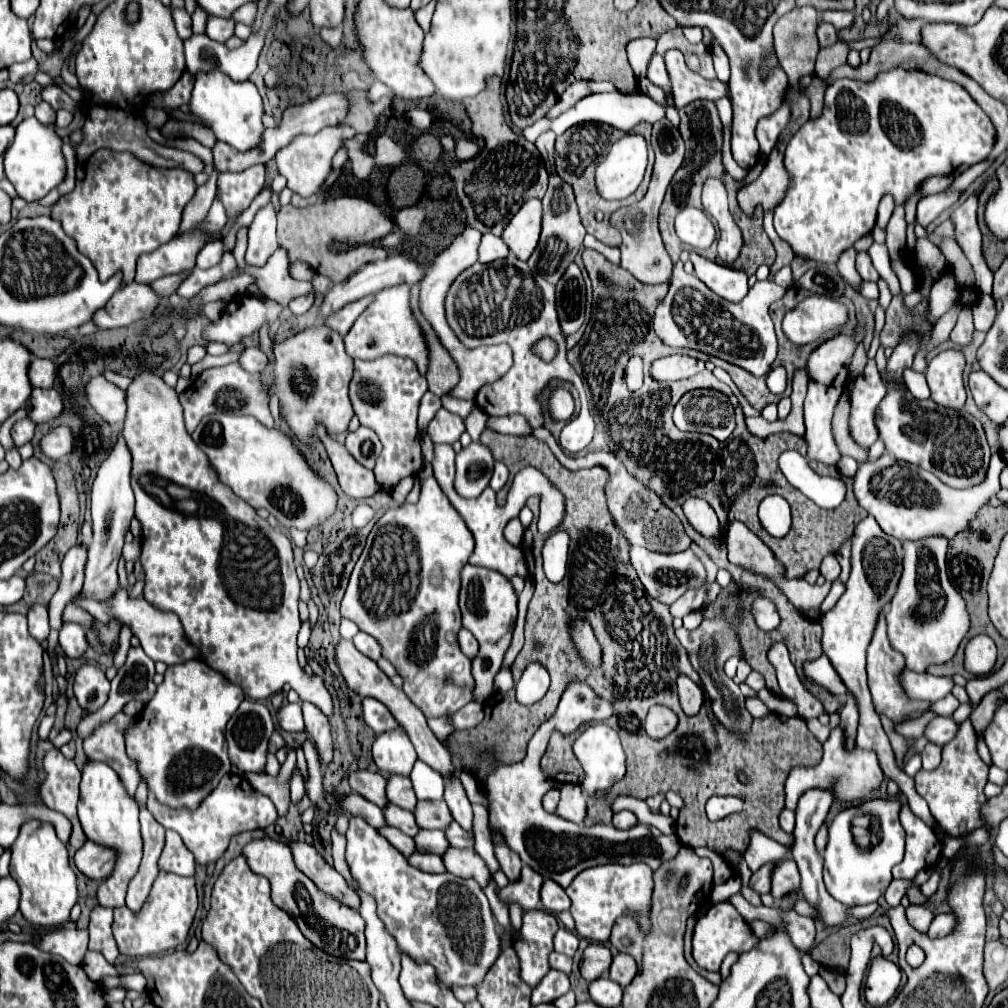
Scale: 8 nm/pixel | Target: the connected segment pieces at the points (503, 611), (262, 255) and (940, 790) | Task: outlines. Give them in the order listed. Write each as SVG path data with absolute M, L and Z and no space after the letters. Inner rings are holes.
M465 565L461 571L461 591L459 591L459 607L463 617L463 627L475 635L479 641L479 655L473 659L473 679L479 683L479 689L493 689L493 677L501 669L503 651L507 651L517 615L515 607L515 591L511 581L497 571Z
M269 203L255 215L249 227L249 247L245 259L249 265L261 267L267 263L267 259L275 253L277 247L279 245L275 239L275 211Z
M963 721L957 729L957 735L943 745L943 761L933 771L919 771L915 775L917 793L927 801L931 815L941 825L941 829L953 837L967 835L969 831L983 825L979 821L979 807L985 803L983 787L987 783L987 765L977 755L977 733L971 721Z

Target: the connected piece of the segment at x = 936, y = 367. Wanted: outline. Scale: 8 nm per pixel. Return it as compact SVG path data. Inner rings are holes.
M943 351L927 367L927 383L931 389L931 399L947 409L963 409L965 387L963 387L963 367L965 359L961 351Z

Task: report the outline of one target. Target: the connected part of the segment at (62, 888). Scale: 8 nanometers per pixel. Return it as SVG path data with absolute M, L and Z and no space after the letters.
M27 821L21 825L17 841L11 845L11 853L11 877L21 889L19 911L23 917L39 927L57 927L67 923L69 911L77 903L77 885L67 847L55 835L53 825L43 821Z

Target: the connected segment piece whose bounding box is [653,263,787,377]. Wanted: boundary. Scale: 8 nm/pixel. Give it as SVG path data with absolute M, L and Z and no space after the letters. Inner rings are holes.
M675 263L669 293L659 303L653 317L655 333L669 347L689 347L703 351L743 367L755 377L761 377L767 375L777 355L777 337L769 317L769 305L781 299L785 291L787 289L775 285L773 281L757 281L741 303L723 303L723 299L715 297L715 293L709 291L709 287L703 285L695 275L685 273L683 263Z

